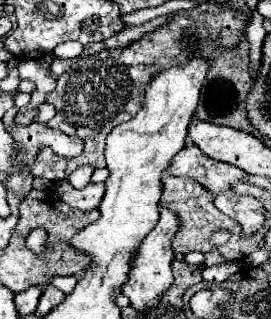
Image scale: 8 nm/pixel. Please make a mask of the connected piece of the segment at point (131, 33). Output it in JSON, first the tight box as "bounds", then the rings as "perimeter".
{"bounds":[104,16,172,48],"perimeter":[[[158,16],[158,18],[154,18],[154,20],[150,20],[150,22],[142,24],[142,26],[126,26],[124,30],[120,30],[120,34],[114,34],[112,38],[108,38],[108,42],[106,42],[106,46],[104,46],[104,48],[126,46],[126,44],[130,44],[130,42],[138,40],[142,34],[152,32],[154,28],[162,26],[162,24],[164,24],[164,22],[168,22],[170,18],[172,18],[172,16]]]}

